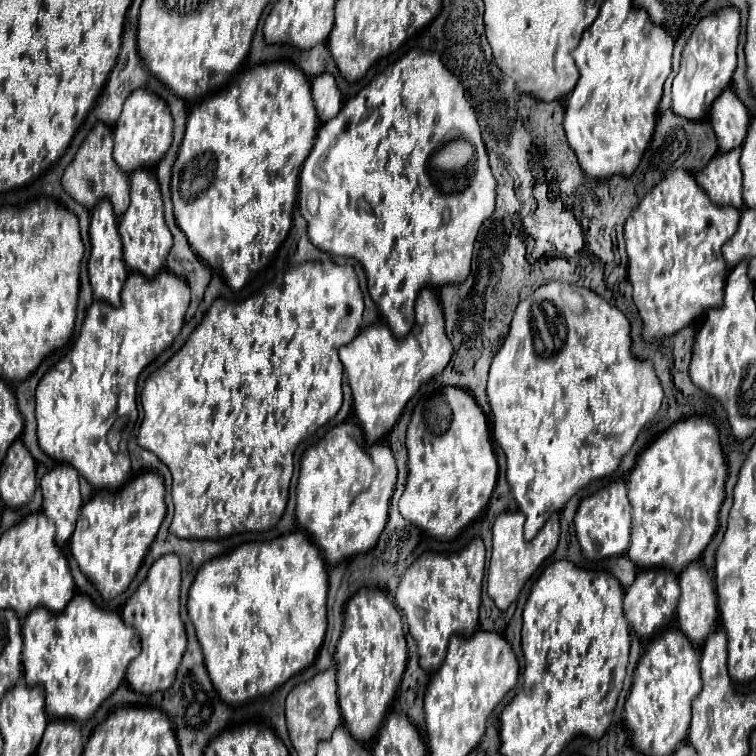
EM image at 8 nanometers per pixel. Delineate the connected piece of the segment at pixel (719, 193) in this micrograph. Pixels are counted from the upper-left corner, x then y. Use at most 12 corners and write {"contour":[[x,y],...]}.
{"contour":[[740,149],[716,155],[696,181],[716,205],[744,207]]}

